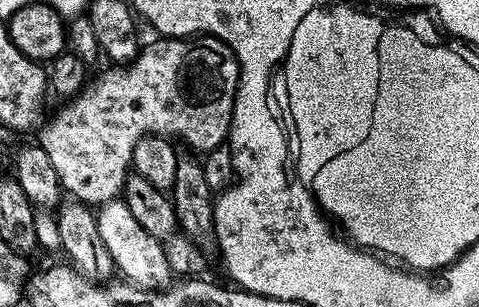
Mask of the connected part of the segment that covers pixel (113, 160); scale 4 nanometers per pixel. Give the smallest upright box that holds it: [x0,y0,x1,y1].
[38,36,242,208]

